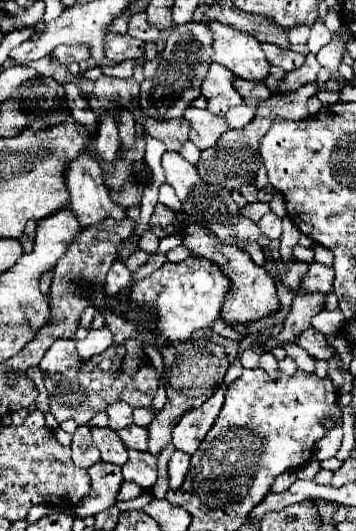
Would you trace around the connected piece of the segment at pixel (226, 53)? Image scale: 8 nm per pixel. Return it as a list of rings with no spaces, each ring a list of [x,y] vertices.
[[[208,20],[208,26],[212,30],[212,62],[226,66],[244,80],[264,80],[268,76],[270,64],[262,54],[262,44],[254,36],[216,20]]]

